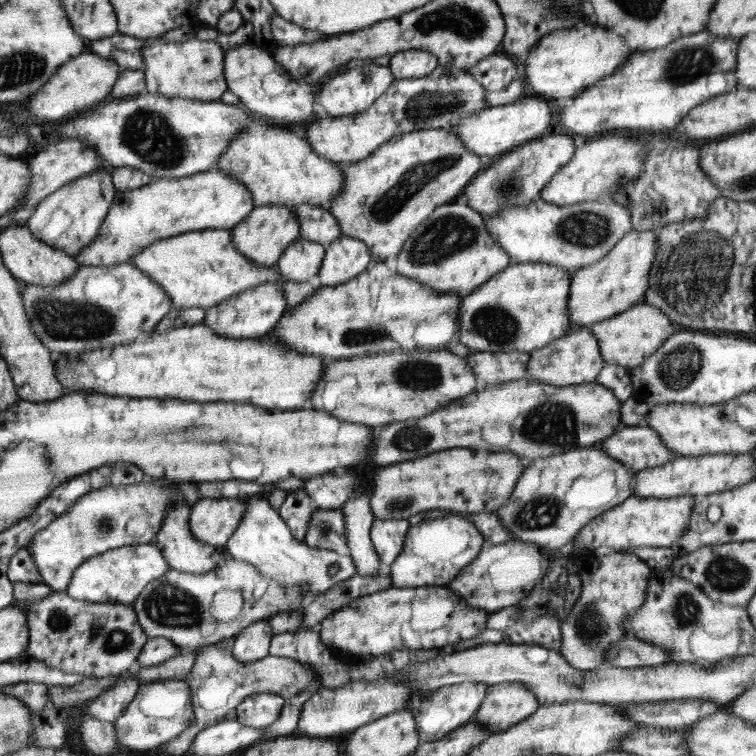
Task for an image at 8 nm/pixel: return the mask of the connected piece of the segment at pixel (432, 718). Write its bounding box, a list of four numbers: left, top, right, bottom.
[409,683,490,743]

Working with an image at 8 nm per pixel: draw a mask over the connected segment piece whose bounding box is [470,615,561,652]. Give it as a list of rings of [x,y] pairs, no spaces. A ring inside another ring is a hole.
[[[544,615],[530,622],[516,622],[504,630],[486,629],[482,633],[484,635],[476,635],[470,640],[470,646],[484,643],[527,644],[540,645],[559,652],[561,645],[561,624],[554,615]]]

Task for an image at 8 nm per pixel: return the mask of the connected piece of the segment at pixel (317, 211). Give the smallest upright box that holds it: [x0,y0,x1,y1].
[292,203,342,246]

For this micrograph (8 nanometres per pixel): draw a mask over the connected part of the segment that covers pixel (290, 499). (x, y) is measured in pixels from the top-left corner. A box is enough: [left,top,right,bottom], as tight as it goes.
[279,488,316,542]

